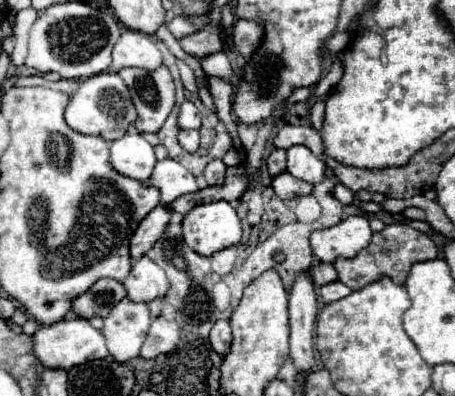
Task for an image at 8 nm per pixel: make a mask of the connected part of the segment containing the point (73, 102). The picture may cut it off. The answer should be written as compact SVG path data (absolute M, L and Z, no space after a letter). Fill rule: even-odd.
M97 74L97 76L87 78L79 86L79 90L71 96L65 110L65 122L73 130L81 134L89 134L89 136L101 136L107 142L113 142L125 136L125 132L135 122L135 118L137 118L137 112L131 102L131 94L125 82L117 74Z

